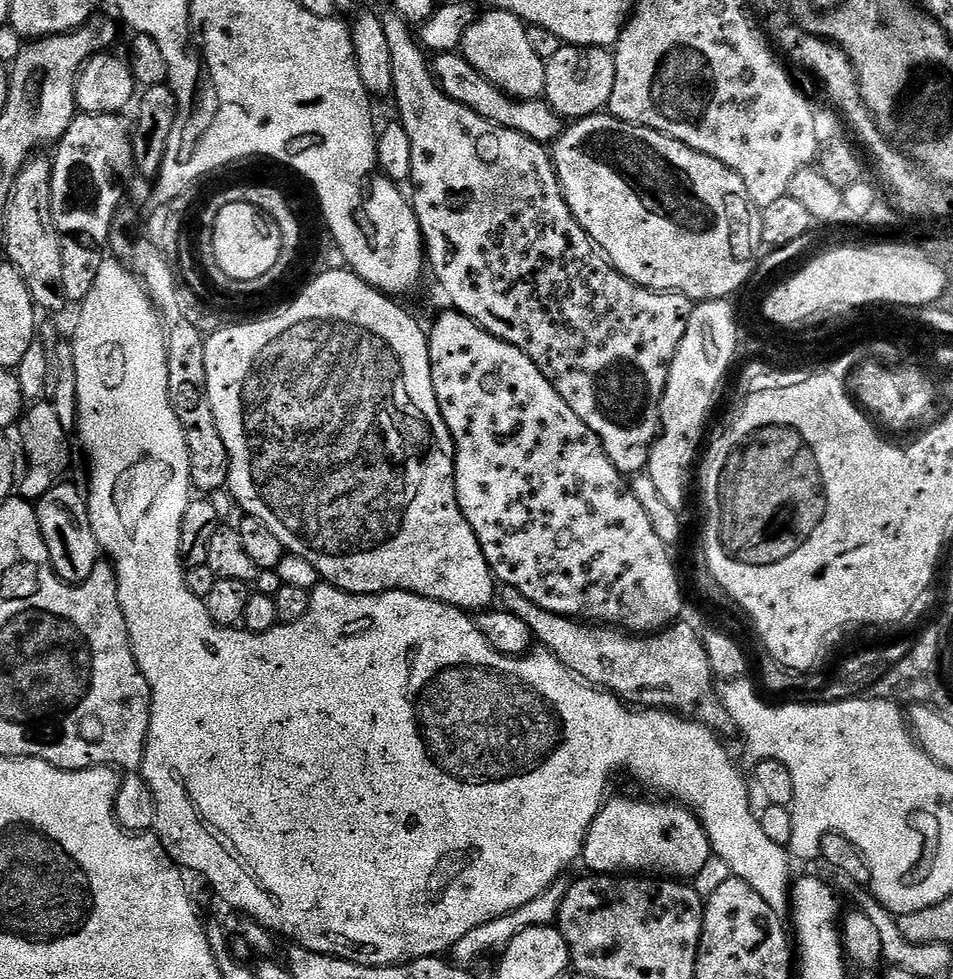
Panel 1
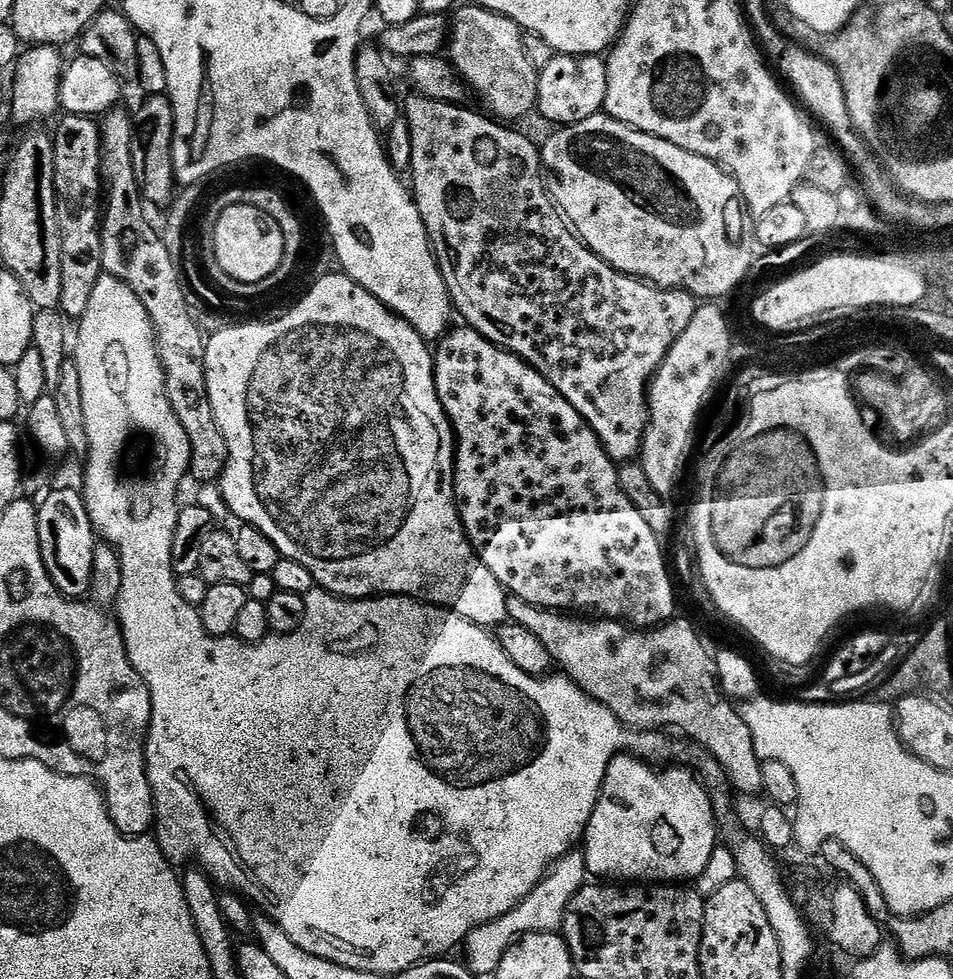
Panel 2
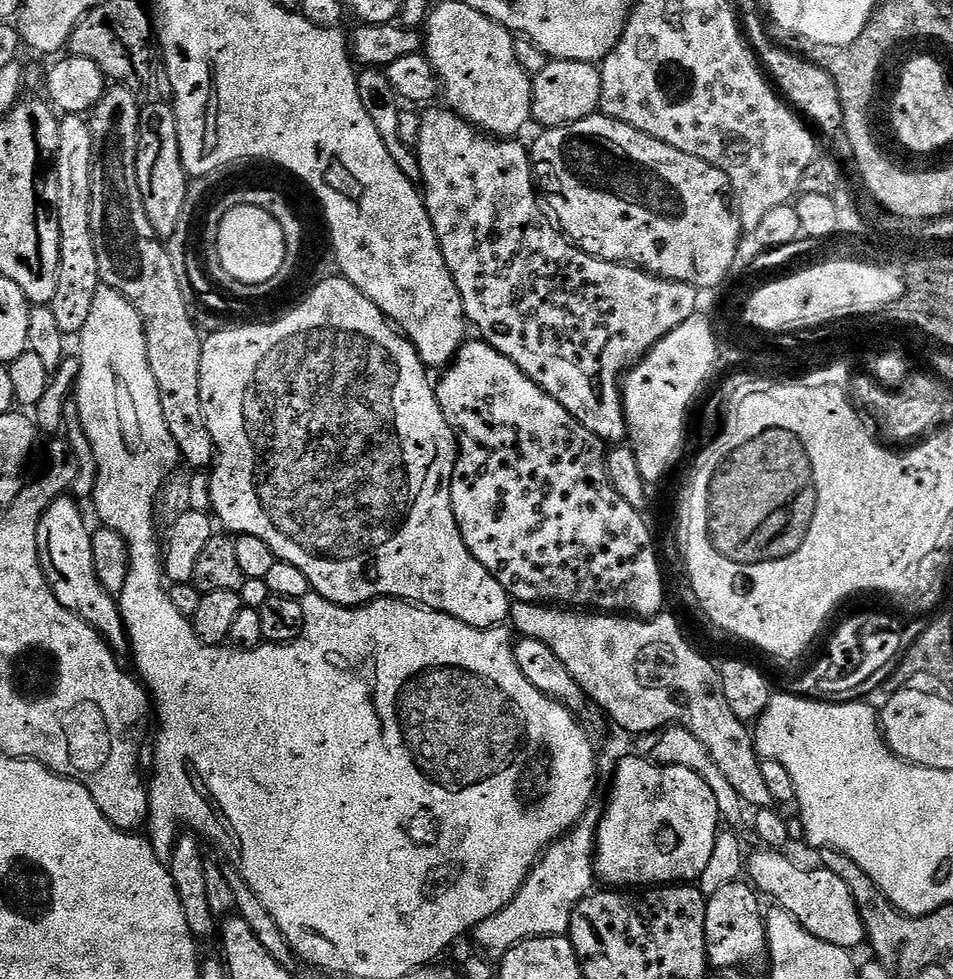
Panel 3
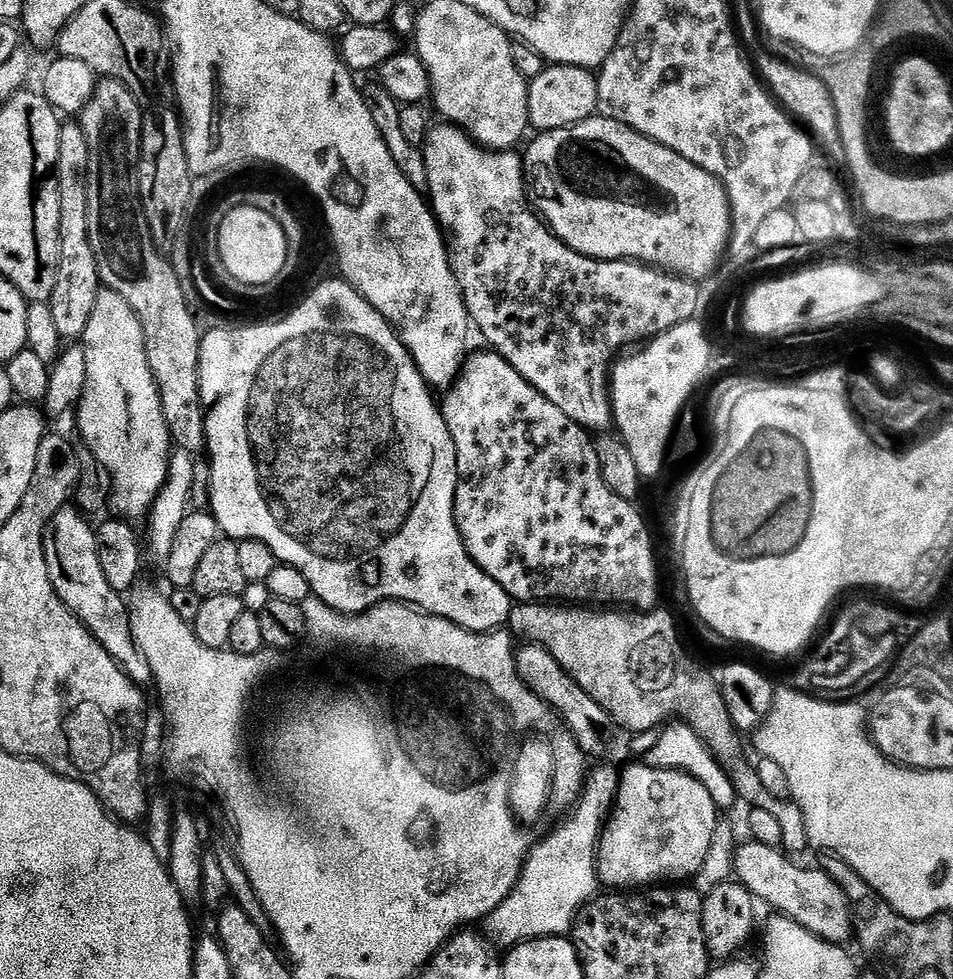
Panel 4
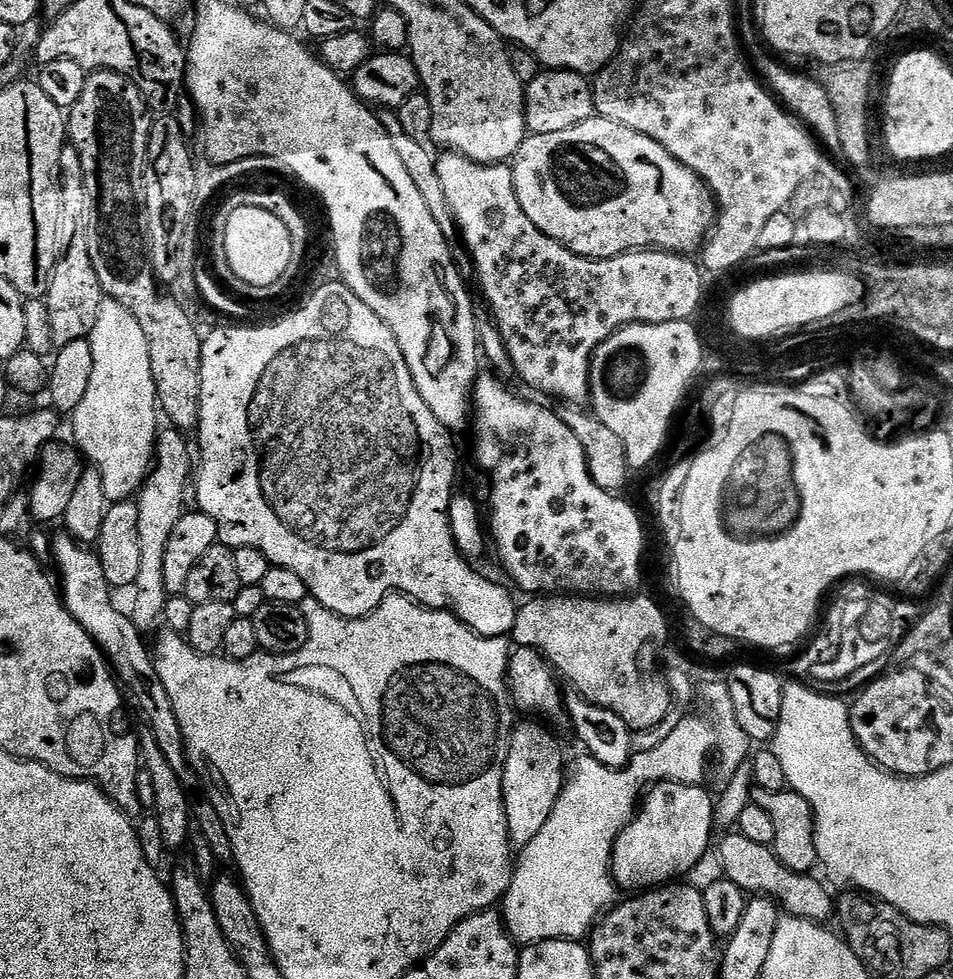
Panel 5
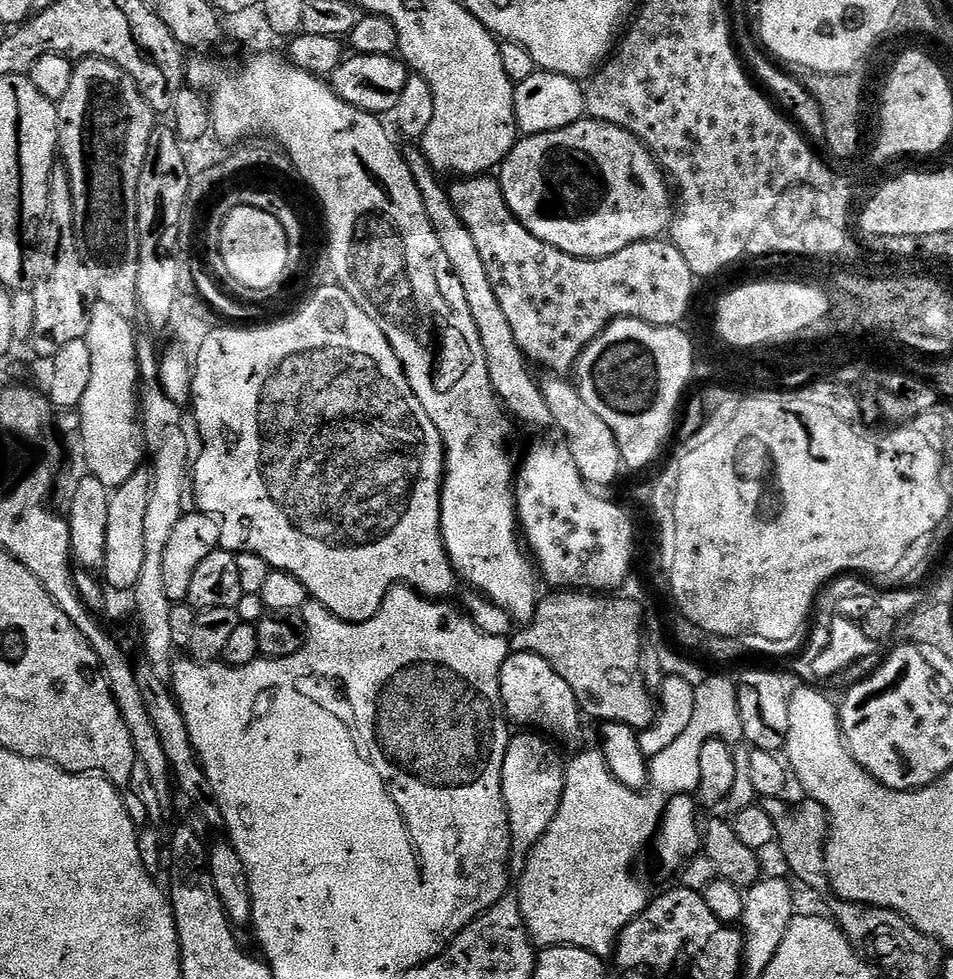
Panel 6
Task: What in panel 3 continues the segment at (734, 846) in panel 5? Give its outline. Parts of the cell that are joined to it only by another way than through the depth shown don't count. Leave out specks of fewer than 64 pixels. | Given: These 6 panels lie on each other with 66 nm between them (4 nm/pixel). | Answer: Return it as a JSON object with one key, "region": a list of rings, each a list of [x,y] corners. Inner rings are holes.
{"region":[[[759,849],[751,855],[749,853],[746,858],[746,874],[749,874],[749,881],[759,893],[764,892],[770,896],[772,902],[776,903],[777,907],[787,910],[807,933],[830,945],[851,951],[865,943],[864,923],[861,921],[853,895],[842,878],[825,868],[800,868],[781,851]]]}

